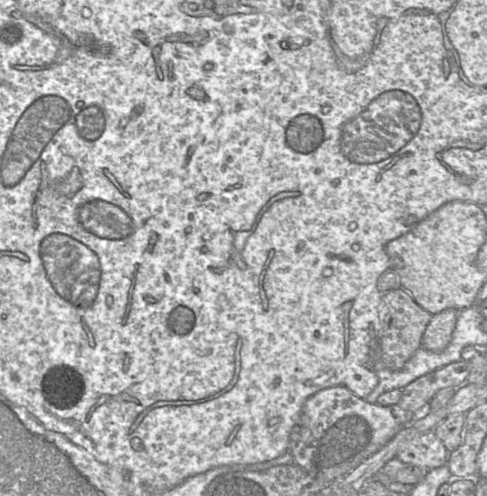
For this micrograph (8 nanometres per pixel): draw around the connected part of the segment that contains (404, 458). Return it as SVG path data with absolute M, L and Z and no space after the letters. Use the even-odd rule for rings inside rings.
M434 431L422 433L398 450L396 457L406 465L435 469L446 465L450 454Z

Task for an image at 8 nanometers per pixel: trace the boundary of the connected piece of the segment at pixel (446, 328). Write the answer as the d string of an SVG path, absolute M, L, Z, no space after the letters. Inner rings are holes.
M448 308L432 315L422 336L422 347L433 353L440 353L452 339L460 310Z

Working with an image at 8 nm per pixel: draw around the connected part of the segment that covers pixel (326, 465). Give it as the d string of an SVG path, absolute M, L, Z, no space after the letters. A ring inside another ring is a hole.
M460 360L428 373L402 389L400 401L392 406L370 404L344 386L322 389L304 403L291 432L288 451L294 464L323 480L337 480L370 458L402 429L429 412L429 402L441 389L458 387L471 370L471 362Z

